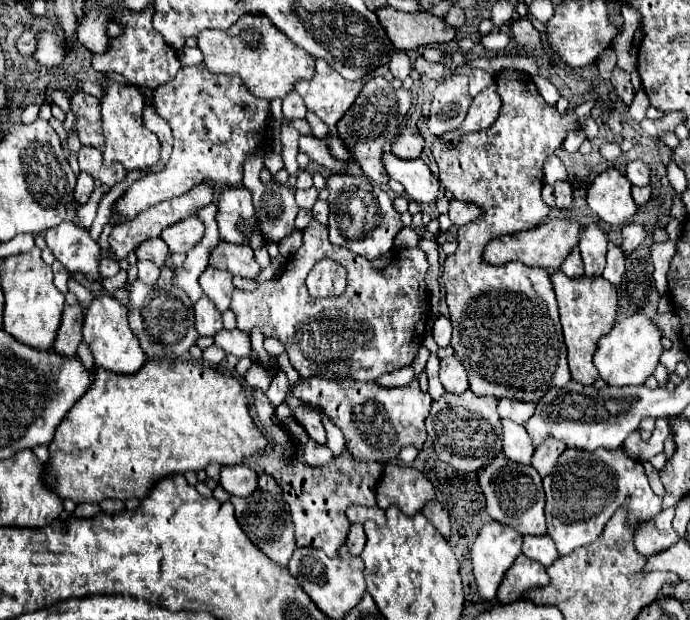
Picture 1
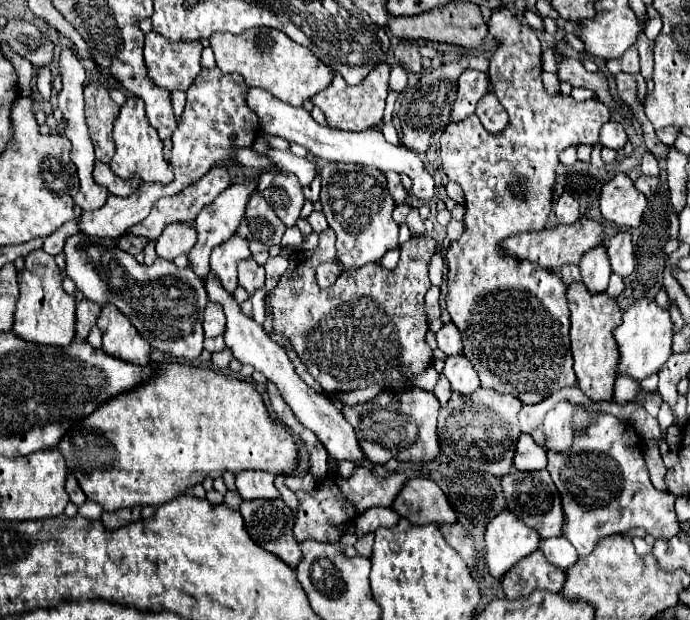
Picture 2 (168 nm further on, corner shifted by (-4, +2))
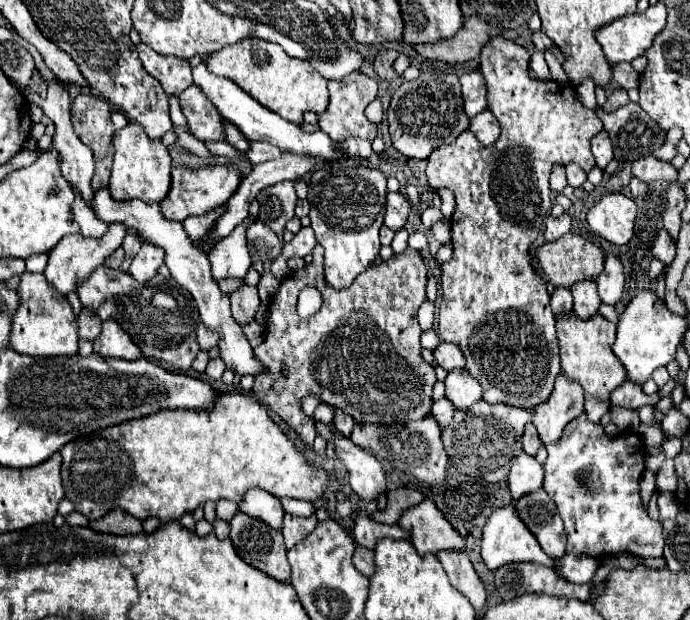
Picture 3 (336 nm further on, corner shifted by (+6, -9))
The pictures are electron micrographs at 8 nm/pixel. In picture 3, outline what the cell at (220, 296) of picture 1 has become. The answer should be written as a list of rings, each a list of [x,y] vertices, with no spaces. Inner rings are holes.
[[[248,216],[240,226],[234,228],[232,234],[228,234],[224,240],[220,240],[212,252],[208,254],[208,260],[212,264],[212,278],[216,282],[224,278],[244,278],[252,260],[246,248],[246,226],[254,220],[254,216]]]

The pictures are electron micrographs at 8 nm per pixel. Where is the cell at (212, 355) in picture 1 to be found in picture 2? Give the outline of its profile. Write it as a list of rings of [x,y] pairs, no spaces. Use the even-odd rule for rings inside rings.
[[[224,349],[224,351],[212,355],[212,363],[214,363],[218,369],[228,369],[230,361],[232,361],[232,353],[230,353],[230,349]]]

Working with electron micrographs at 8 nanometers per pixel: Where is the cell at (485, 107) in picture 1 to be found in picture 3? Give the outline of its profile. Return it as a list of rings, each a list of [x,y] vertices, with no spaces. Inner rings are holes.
[[[484,110],[484,112],[476,114],[470,120],[470,130],[474,132],[474,136],[484,146],[492,146],[500,136],[500,124],[498,124],[498,120],[494,118],[494,114],[490,110]]]

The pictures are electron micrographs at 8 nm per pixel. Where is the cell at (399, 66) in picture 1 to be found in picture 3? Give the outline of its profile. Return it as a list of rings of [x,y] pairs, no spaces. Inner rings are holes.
[[[378,98],[366,108],[366,116],[368,116],[374,124],[380,124],[380,122],[382,122],[382,112],[384,112],[382,100],[378,100]]]

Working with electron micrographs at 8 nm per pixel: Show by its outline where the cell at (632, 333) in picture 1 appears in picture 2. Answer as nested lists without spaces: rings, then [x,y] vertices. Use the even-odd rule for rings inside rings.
[[[638,299],[634,305],[630,305],[622,317],[622,323],[614,329],[614,337],[620,349],[618,373],[628,373],[638,381],[658,373],[672,355],[672,335],[674,323],[670,319],[670,313],[666,309],[660,309],[654,299]]]

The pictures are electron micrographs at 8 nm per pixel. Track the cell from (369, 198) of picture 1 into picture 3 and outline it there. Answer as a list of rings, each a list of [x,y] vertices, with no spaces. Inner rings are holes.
[[[340,166],[312,172],[308,204],[318,244],[324,246],[324,280],[340,290],[362,274],[380,252],[380,226],[384,222],[386,176],[368,166]]]

